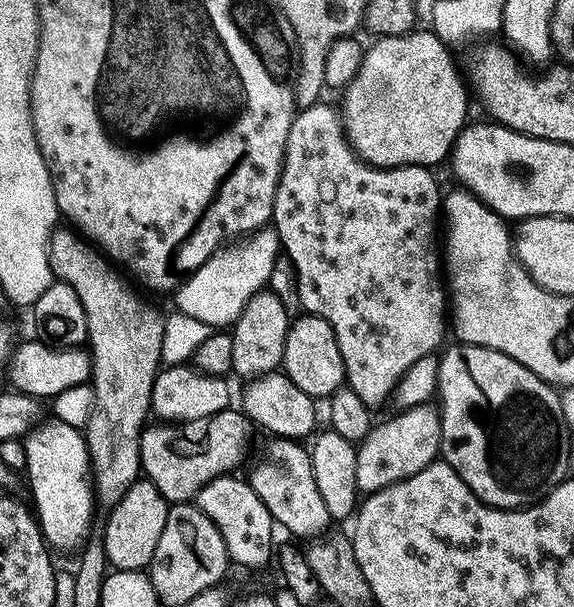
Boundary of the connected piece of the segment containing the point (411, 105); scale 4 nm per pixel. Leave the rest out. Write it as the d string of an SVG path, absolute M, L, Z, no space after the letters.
M411 31L406 34L398 34L396 37L381 37L373 40L373 45L370 44L364 50L364 58L358 67L358 71L354 75L354 79L350 79L350 83L344 86L342 96L344 102L339 102L338 109L342 114L344 122L344 133L348 136L348 143L352 146L353 151L358 154L361 159L368 165L377 165L379 169L393 169L399 165L422 165L425 167L436 167L440 160L447 158L452 152L452 147L456 143L456 137L460 130L464 128L468 117L468 93L466 81L460 78L460 73L456 70L456 61L451 57L449 46L445 45L435 33L425 31Z

